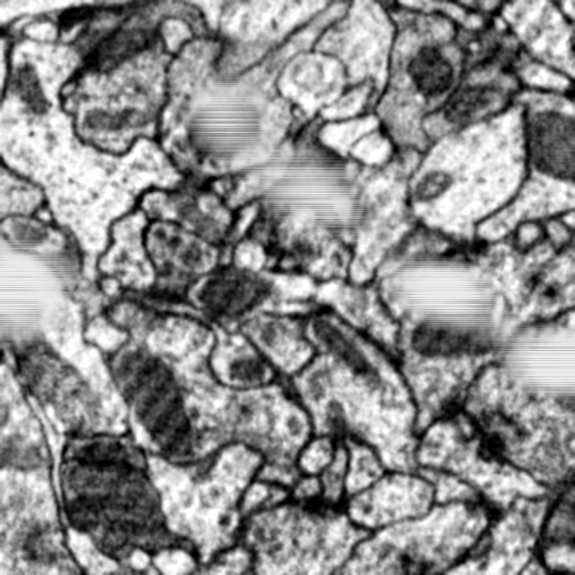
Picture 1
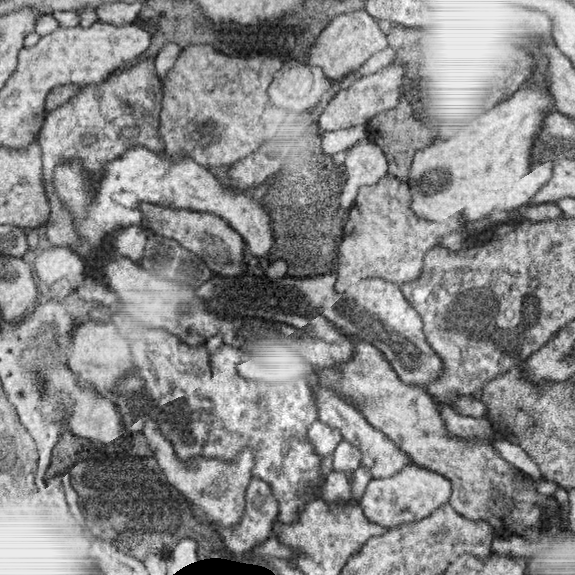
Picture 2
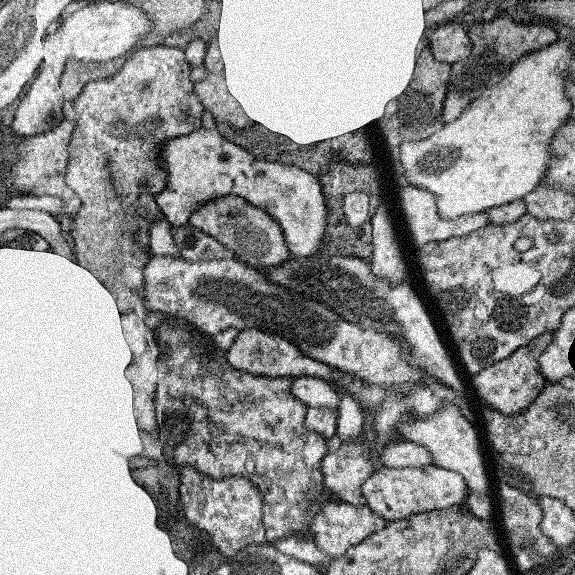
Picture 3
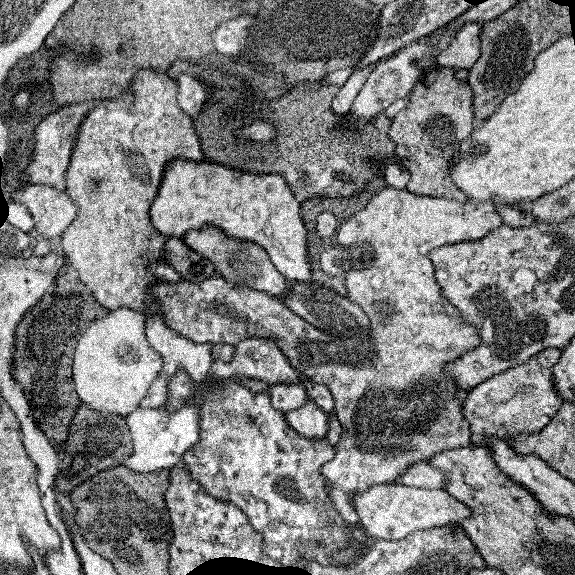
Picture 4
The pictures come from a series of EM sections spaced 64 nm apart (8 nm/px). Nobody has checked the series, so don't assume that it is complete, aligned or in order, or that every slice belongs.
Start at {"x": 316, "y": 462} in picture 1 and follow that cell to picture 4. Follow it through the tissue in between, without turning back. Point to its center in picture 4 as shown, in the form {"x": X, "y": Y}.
{"x": 310, "y": 422}

